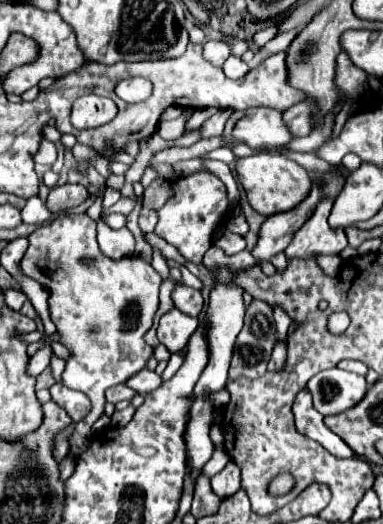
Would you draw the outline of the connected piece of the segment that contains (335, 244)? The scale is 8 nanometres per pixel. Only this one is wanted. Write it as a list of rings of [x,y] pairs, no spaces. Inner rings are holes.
[[[333,199],[319,201],[313,215],[295,233],[291,245],[285,249],[285,255],[289,261],[291,259],[315,259],[319,255],[337,255],[349,245],[341,229],[339,233],[329,229],[327,217],[329,217],[331,205],[333,205]]]

